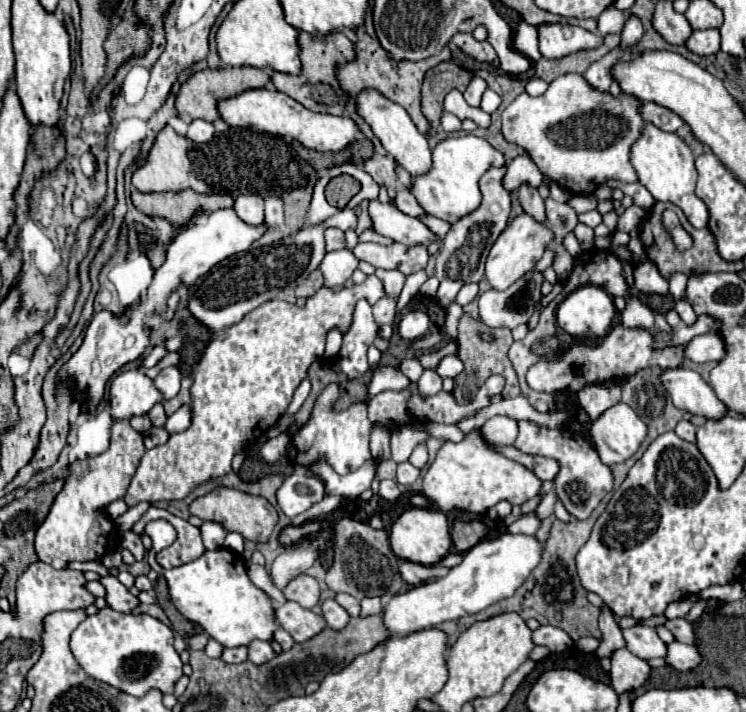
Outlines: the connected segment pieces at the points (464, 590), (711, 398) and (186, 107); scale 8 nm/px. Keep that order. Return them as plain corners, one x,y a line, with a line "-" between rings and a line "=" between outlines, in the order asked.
503,534
495,540
481,540
463,554
463,562
451,568
447,576
395,594
383,612
385,628
391,634
405,636
447,620
475,614
503,598
509,598
539,564
541,550
543,542
537,542
533,536
523,534
=
683,366
665,368
659,378
677,408
713,420
727,414
727,406
721,400
717,400
711,386
695,370
=
239,66
239,68
217,68
217,70
199,70
195,74
191,74
187,78
187,82
181,84
179,88
179,94
175,98
175,110
177,110
177,116
181,120
185,120
187,124
193,122
195,118
201,118
201,120
209,120
209,122
215,122
219,118
217,114
217,100
221,98
229,98
229,96
235,96
247,88
263,88
269,84
271,72
267,68
253,68
253,66

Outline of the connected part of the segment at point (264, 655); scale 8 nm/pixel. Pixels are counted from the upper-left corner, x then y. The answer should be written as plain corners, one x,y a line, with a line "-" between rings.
253,640
249,644
249,660
255,664
265,664
267,660
271,660
275,656
271,642
267,640

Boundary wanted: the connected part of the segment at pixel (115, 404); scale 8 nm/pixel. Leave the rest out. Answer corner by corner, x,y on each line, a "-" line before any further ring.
139,370
121,372
109,388
109,412
115,420
143,416
161,400
153,380

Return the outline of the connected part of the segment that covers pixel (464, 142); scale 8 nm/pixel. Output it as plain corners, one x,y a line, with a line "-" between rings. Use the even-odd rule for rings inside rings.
473,134
467,136
453,136
441,140
433,148
433,166
429,172
413,176
409,192
415,196
417,204
431,216
437,216
449,224
455,224
459,218
467,216
481,204
481,192
479,192
479,178
489,168
503,166
505,156
495,150
487,140
477,138

